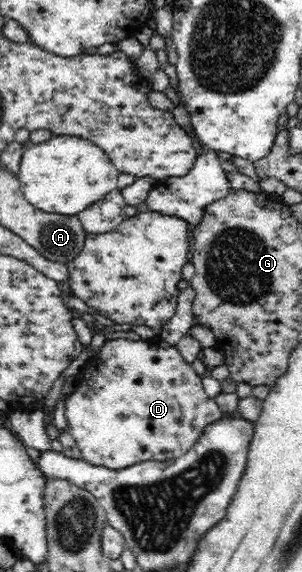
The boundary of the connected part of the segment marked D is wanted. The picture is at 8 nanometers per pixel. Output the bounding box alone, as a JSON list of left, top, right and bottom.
[64,338,223,469]

